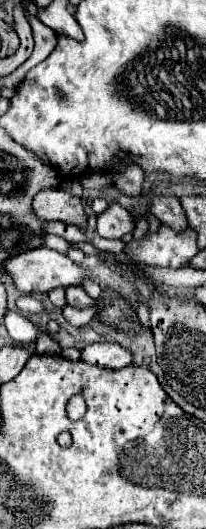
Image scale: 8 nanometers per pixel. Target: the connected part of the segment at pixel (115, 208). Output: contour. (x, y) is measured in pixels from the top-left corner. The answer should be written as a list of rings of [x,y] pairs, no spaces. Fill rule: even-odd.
[[[118,201],[110,203],[108,209],[98,215],[96,233],[104,239],[120,239],[126,233],[132,233],[132,229],[134,229],[132,217]]]

